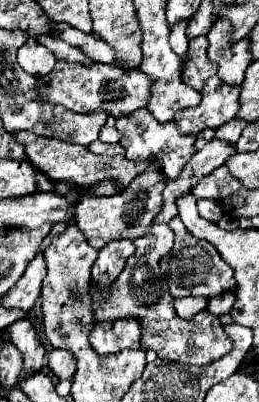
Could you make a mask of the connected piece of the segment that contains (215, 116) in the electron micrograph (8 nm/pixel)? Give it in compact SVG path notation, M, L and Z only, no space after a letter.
M213 75L205 81L205 89L201 91L201 105L177 113L177 127L185 131L185 135L197 135L207 127L221 127L223 123L237 117L239 93L241 87L231 87Z

